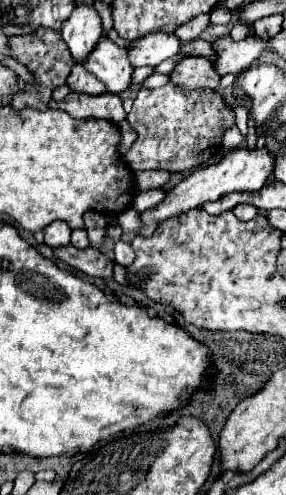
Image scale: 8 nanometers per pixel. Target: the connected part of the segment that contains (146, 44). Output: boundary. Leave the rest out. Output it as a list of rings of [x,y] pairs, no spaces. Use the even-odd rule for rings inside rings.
[[[149,33],[145,37],[139,37],[137,41],[131,41],[125,49],[129,55],[129,63],[133,69],[137,67],[155,67],[161,61],[177,55],[181,47],[181,41],[175,35],[165,33]]]

